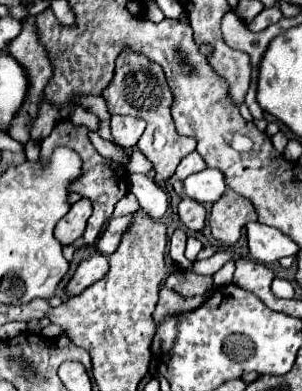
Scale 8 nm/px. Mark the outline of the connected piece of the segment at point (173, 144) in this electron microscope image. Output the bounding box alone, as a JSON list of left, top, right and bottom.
[102,50,196,184]

